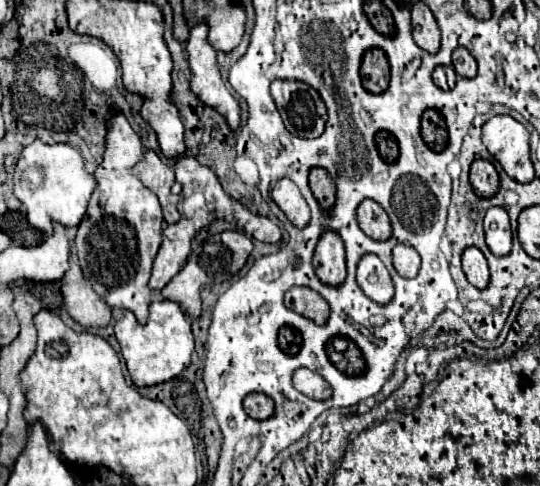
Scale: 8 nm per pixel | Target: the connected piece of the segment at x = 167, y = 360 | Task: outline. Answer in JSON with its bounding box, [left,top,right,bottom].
[115,300,193,386]

